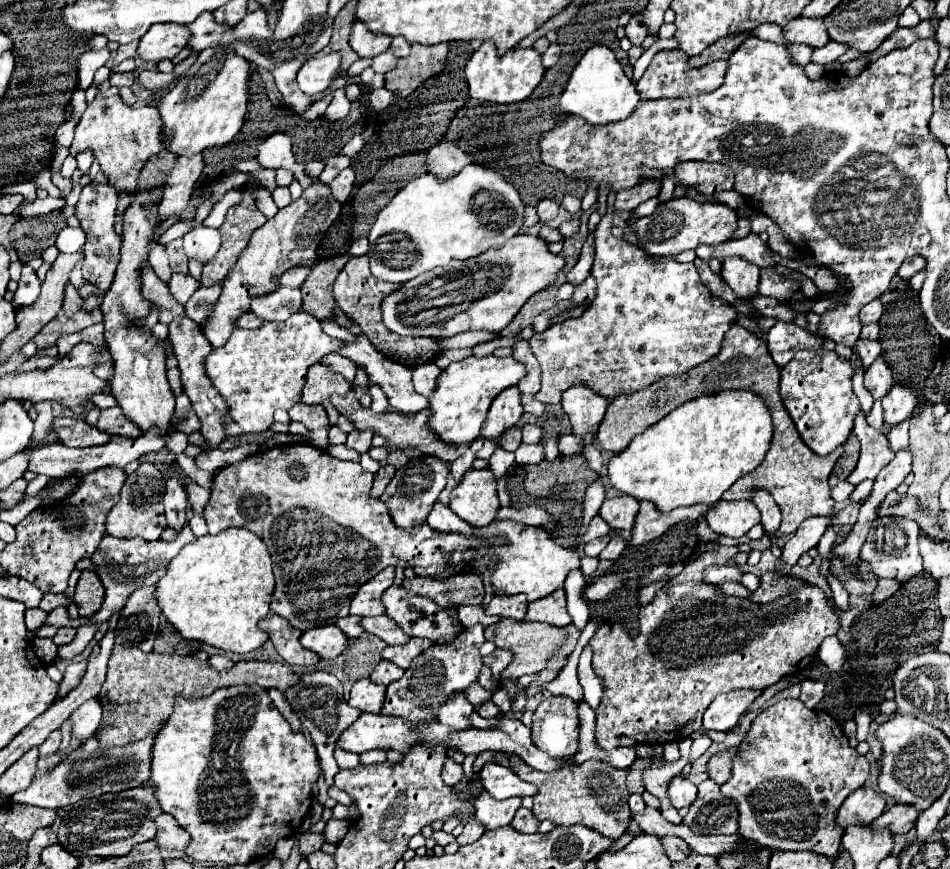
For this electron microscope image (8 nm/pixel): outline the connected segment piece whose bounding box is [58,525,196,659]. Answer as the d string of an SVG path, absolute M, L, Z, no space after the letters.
M186 525L186 527L182 529L182 533L180 533L174 541L170 541L170 543L166 543L166 541L144 541L144 539L140 539L140 537L134 537L134 539L114 539L114 537L106 535L106 537L100 541L100 545L98 545L98 549L94 551L94 555L92 555L92 561L94 561L96 567L98 567L96 573L100 575L100 579L102 579L102 583L104 583L104 587L106 587L106 599L104 599L104 603L102 603L102 609L100 609L96 615L90 617L92 623L86 623L86 627L78 627L78 633L76 633L74 641L68 643L68 645L58 647L58 657L62 657L62 659L74 659L76 655L80 655L80 653L84 651L84 647L92 641L94 627L96 627L98 623L102 623L102 621L112 619L114 613L122 611L124 603L128 601L128 595L132 595L132 591L136 591L136 587L142 587L142 585L156 585L156 583L164 577L164 571L168 569L168 563L180 553L180 549L182 549L186 543L192 543L194 539L196 539L196 537L194 537L194 533L190 531L188 525Z

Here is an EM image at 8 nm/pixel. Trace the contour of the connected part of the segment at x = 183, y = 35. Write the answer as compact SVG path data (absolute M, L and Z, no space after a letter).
M158 23L140 39L138 57L144 61L162 61L176 57L188 43L188 27L178 23Z

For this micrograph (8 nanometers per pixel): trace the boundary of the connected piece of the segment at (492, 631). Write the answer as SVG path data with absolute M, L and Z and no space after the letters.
M502 619L500 623L488 627L484 631L486 641L492 641L496 647L508 649L514 653L514 661L508 665L508 669L504 671L504 679L520 679L522 675L528 673L540 673L542 669L546 669L546 661L566 643L566 635L568 631L564 627L556 627L556 625L548 625L548 623L522 623L516 619Z

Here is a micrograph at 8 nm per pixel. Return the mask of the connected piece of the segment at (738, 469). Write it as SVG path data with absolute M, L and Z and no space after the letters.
M722 391L716 395L704 395L686 401L680 409L674 409L656 425L648 427L644 433L636 435L632 443L608 463L610 483L640 501L652 501L658 511L668 513L676 507L690 507L696 503L718 503L722 493L730 489L742 475L754 471L766 457L772 443L772 417L770 411L758 395L750 391Z

